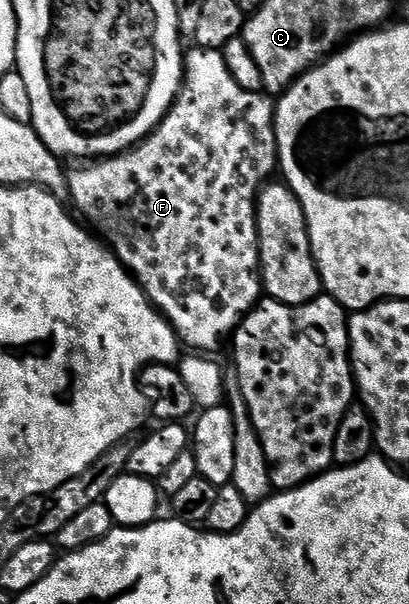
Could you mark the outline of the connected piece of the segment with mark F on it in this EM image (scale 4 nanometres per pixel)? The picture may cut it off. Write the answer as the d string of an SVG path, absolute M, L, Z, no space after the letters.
M190 47L184 53L185 79L181 81L181 92L176 102L169 107L169 113L159 122L159 126L150 135L146 136L140 144L128 148L126 152L119 152L115 156L102 156L90 159L88 162L78 163L77 168L69 168L69 200L72 207L81 211L80 219L119 258L119 262L131 275L137 279L137 285L147 294L147 298L176 334L178 341L185 344L186 349L196 350L201 354L213 354L213 351L221 343L228 341L233 333L241 325L241 319L252 312L258 300L263 296L261 283L261 255L259 254L259 230L257 229L257 197L262 188L270 183L272 172L276 173L279 168L277 158L277 131L273 125L275 104L264 91L252 92L243 90L235 78L231 78L231 70L227 70L224 51L216 48Z

